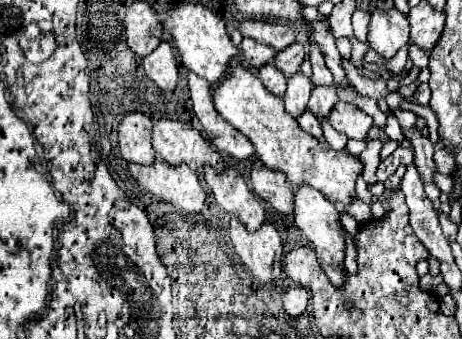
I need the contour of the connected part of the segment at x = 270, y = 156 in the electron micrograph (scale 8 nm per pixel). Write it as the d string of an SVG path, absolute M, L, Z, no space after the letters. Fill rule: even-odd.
M233 62L233 64L231 64L231 70L229 70L229 74L227 74L227 78L225 78L217 88L213 88L213 102L215 102L217 112L219 112L231 126L237 128L239 132L243 132L243 134L251 140L257 158L259 158L267 168L283 172L283 174L287 176L287 180L289 180L291 184L295 184L295 186L303 186L303 184L311 186L313 190L321 192L329 202L351 204L351 202L355 200L355 196L357 196L357 194L355 194L355 182L357 182L357 176L363 172L363 162L361 162L357 156L349 154L347 150L333 150L325 140L317 140L317 138L313 138L311 134L299 130L297 120L285 112L283 100L281 100L279 96L271 94L269 90L265 90L263 82L261 82L255 74L251 74L247 68L243 68L243 66L239 66L237 62Z

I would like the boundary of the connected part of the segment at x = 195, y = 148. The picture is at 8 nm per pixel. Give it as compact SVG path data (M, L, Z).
M162 118L153 126L151 140L159 160L165 160L173 166L185 162L193 170L199 170L205 164L211 164L217 172L225 170L223 158L213 150L199 130L185 122L177 122L177 126L171 124L173 120Z

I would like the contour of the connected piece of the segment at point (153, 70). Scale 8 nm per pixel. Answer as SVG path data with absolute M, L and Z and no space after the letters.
M161 42L155 52L143 58L143 70L161 90L177 86L177 62L169 42Z

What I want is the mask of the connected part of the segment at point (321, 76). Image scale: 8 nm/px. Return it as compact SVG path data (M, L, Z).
M311 44L309 54L311 54L311 66L313 66L313 74L311 74L313 84L315 86L331 86L333 84L333 76L329 72L329 68L325 66L321 50L315 44Z

